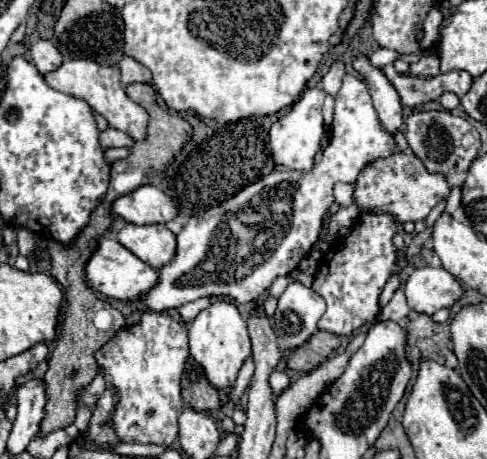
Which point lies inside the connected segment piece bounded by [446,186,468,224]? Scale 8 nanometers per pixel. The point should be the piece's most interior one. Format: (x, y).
(454, 207)

